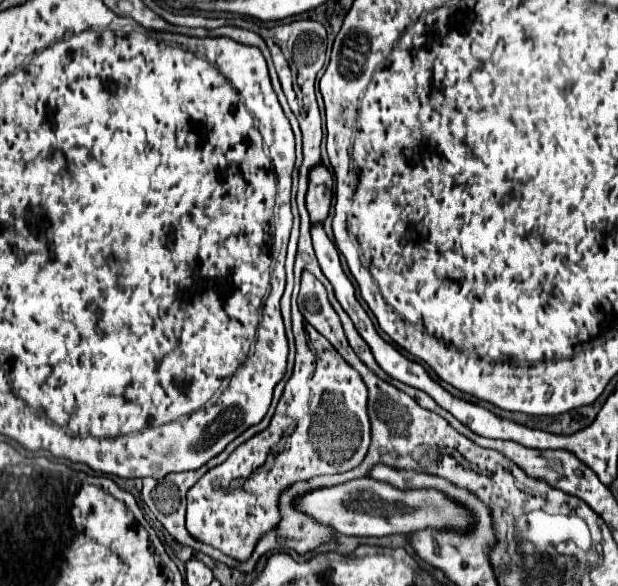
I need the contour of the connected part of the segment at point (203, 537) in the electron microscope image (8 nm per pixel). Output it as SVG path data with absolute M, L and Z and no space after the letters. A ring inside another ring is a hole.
M295 299L291 305L291 319L297 345L295 367L269 429L263 429L239 445L227 461L209 469L187 493L187 531L191 531L197 541L240 562L248 560L259 539L277 527L281 518L281 491L317 475L355 469L365 459L371 442L367 385L361 375L303 319ZM315 391L323 391L317 407ZM213 477L221 477L221 493L213 493Z

